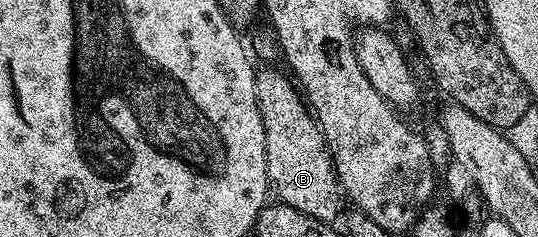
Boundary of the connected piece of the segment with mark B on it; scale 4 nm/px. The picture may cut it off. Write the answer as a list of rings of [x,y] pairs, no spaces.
[[[272,66],[261,67],[256,73],[256,93],[258,94],[258,110],[262,114],[262,126],[266,130],[266,170],[269,185],[278,195],[279,203],[294,206],[294,210],[302,210],[302,214],[310,214],[316,220],[335,221],[340,212],[342,189],[332,169],[332,156],[324,147],[324,136],[320,125],[316,123],[299,87],[287,75],[275,72]]]

